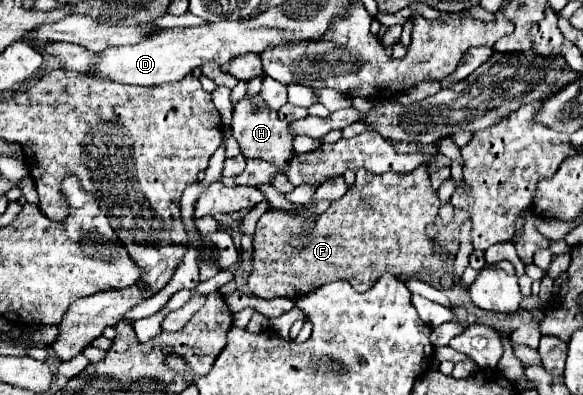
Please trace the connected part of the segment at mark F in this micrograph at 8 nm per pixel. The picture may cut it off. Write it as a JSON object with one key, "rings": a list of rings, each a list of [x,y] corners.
{"rings":[[[420,165],[410,173],[382,173],[376,175],[372,171],[360,169],[356,173],[356,181],[348,187],[346,195],[338,201],[332,201],[328,211],[316,217],[312,229],[306,229],[304,221],[294,213],[282,209],[270,209],[264,217],[268,217],[268,267],[264,267],[264,281],[270,279],[270,297],[292,297],[298,299],[316,287],[346,279],[354,285],[356,291],[368,291],[372,283],[376,283],[384,273],[390,275],[420,275],[424,271],[434,273],[444,267],[448,255],[442,245],[426,235],[426,227],[436,221],[438,215],[438,193],[430,185],[430,167]]]}

